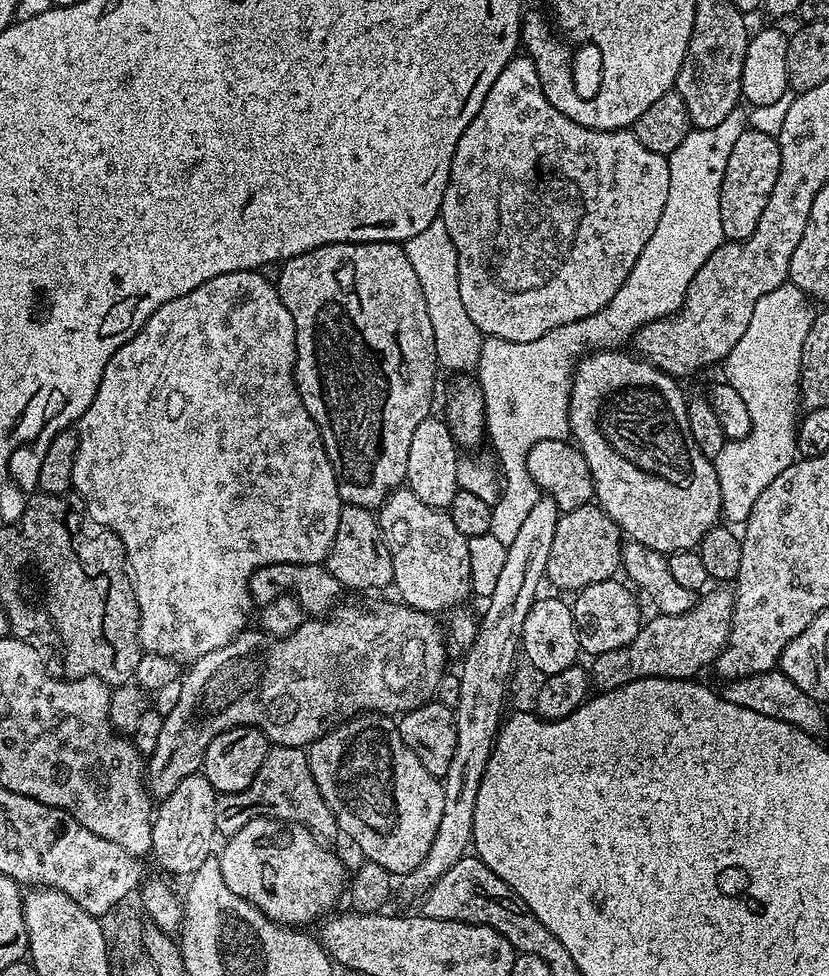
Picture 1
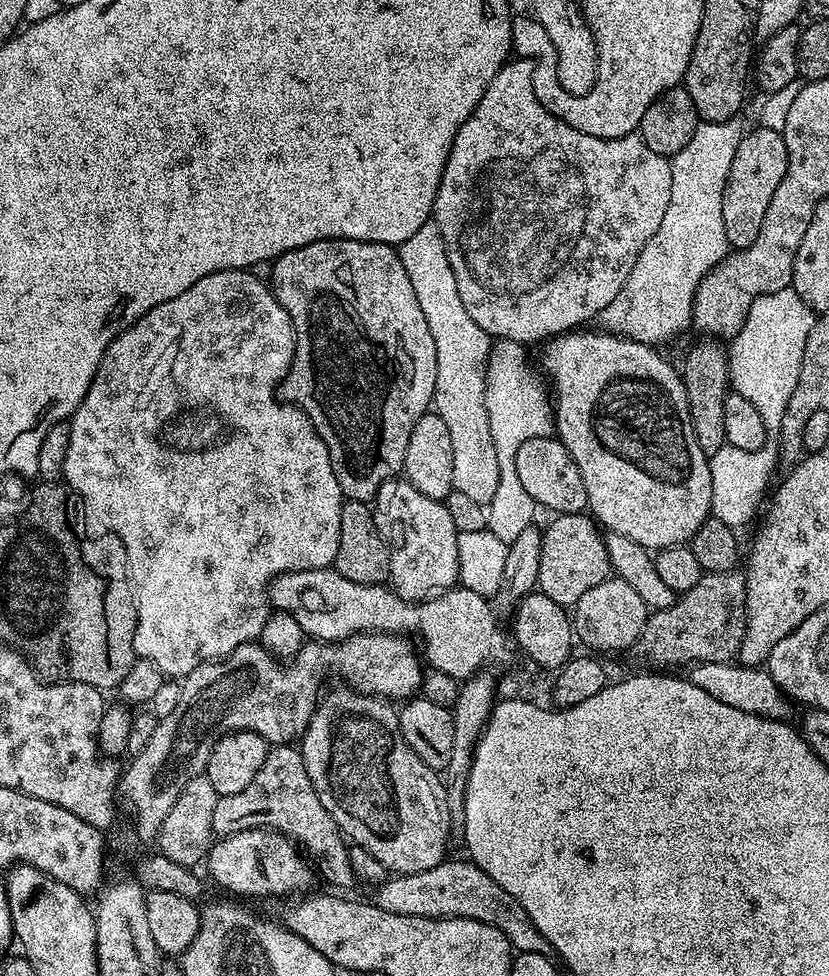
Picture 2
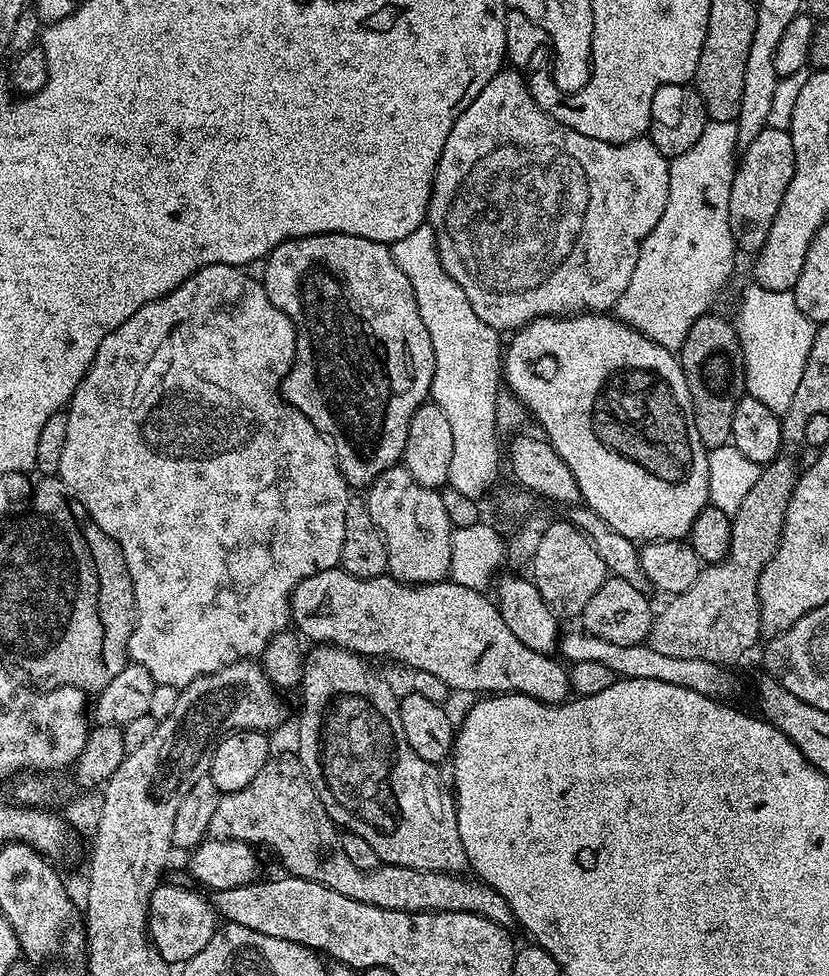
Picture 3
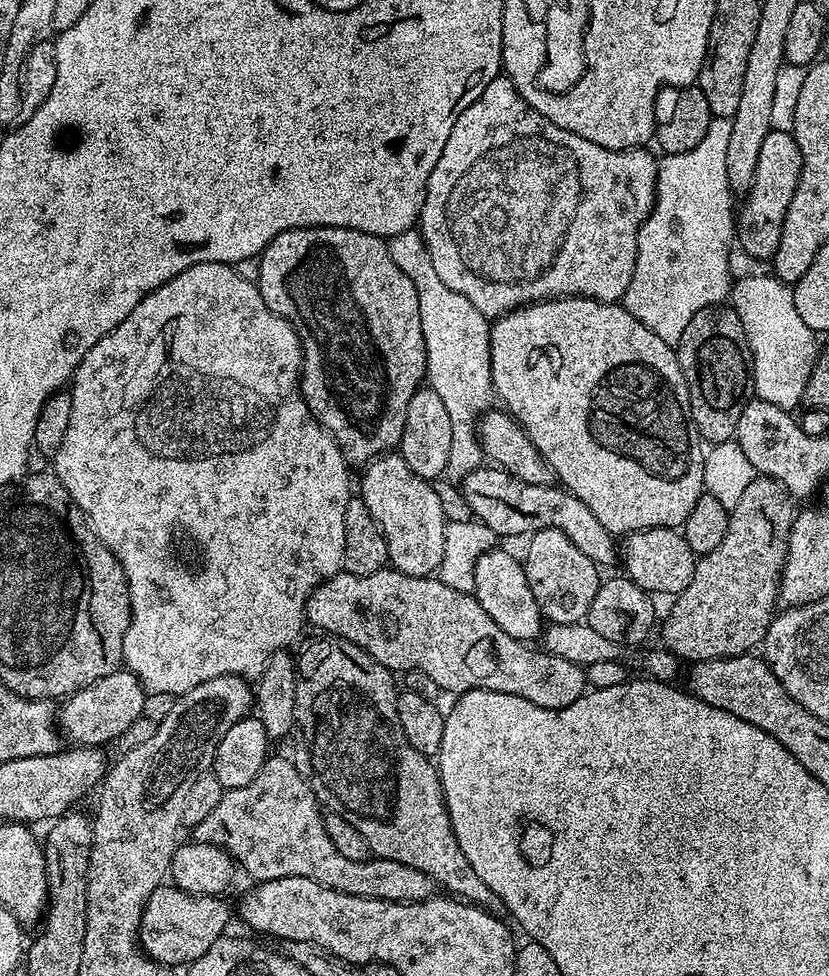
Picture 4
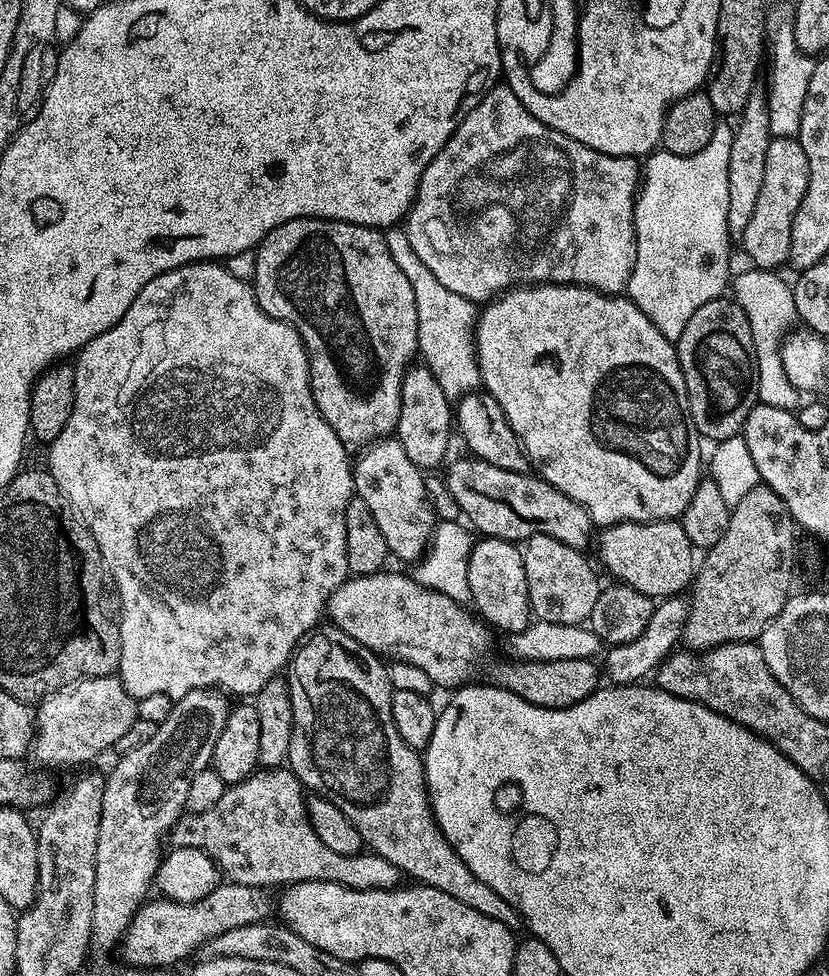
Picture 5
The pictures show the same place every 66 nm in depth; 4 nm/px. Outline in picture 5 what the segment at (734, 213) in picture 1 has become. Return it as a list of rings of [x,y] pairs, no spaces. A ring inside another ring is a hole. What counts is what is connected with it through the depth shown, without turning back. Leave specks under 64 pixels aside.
[[[773,136],[770,147],[766,149],[766,171],[762,177],[762,190],[758,193],[758,203],[754,214],[746,225],[742,241],[744,252],[753,260],[757,269],[780,270],[788,264],[792,245],[794,214],[802,206],[806,186],[810,182],[810,162],[806,162],[806,150],[802,150],[795,136]]]

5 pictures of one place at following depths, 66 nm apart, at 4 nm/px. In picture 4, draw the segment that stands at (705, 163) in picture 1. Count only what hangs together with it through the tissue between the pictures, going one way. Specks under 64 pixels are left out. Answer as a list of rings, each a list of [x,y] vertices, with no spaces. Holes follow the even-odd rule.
[[[715,117],[710,122],[710,130],[706,130],[706,138],[702,138],[702,142],[698,142],[698,146],[694,146],[694,150],[686,150],[686,154],[664,156],[659,161],[656,169],[656,204],[653,206],[650,215],[644,219],[644,224],[638,234],[638,254],[634,262],[634,278],[630,278],[630,286],[626,286],[626,294],[622,303],[627,312],[634,314],[634,318],[638,318],[638,322],[642,322],[642,326],[646,326],[646,330],[658,334],[658,338],[662,338],[662,342],[673,346],[680,343],[682,330],[686,330],[690,318],[694,318],[694,314],[698,314],[698,310],[706,310],[712,308],[715,304],[724,304],[727,301],[728,283],[732,280],[731,274],[728,273],[728,255],[731,254],[732,248],[734,252],[734,237],[736,234],[734,204],[732,208],[734,197],[726,178],[726,149],[730,143],[731,129],[732,121],[729,117]]]

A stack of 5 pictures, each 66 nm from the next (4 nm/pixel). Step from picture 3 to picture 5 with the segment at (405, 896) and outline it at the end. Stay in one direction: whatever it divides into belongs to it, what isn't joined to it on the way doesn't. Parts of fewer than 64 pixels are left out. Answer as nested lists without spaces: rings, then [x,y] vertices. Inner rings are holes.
[[[287,767],[257,770],[242,782],[227,785],[210,810],[181,816],[171,829],[170,844],[172,848],[202,850],[231,883],[251,888],[334,882],[354,890],[386,890],[401,883],[398,866],[371,850],[357,856],[330,850],[314,832],[307,804],[304,785]]]

